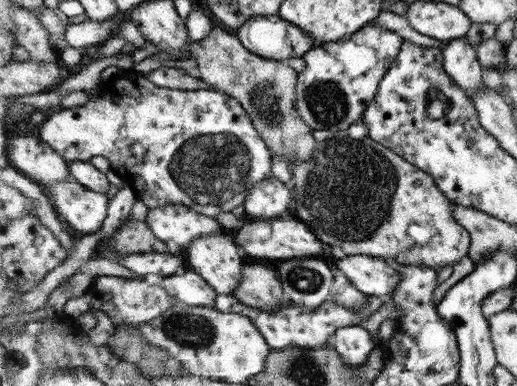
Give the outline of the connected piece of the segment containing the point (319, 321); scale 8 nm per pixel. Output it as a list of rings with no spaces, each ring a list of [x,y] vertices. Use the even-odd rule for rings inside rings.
[[[220,294],[218,295],[215,308],[221,312],[243,313],[243,315],[247,315],[251,319],[251,322],[255,323],[255,327],[263,332],[263,336],[266,337],[267,343],[270,344],[271,348],[273,350],[280,350],[285,347],[312,348],[323,345],[326,347],[327,342],[333,343],[335,332],[339,331],[339,328],[361,324],[365,321],[365,318],[368,319],[372,314],[379,311],[386,300],[382,297],[369,295],[366,306],[359,313],[355,313],[350,308],[346,308],[346,306],[331,300],[323,302],[317,308],[303,308],[294,304],[286,296],[284,298],[285,300],[280,308],[265,311],[243,304],[235,294]]]

